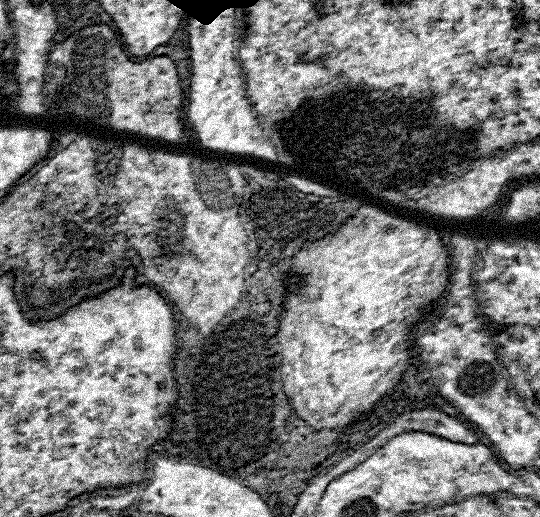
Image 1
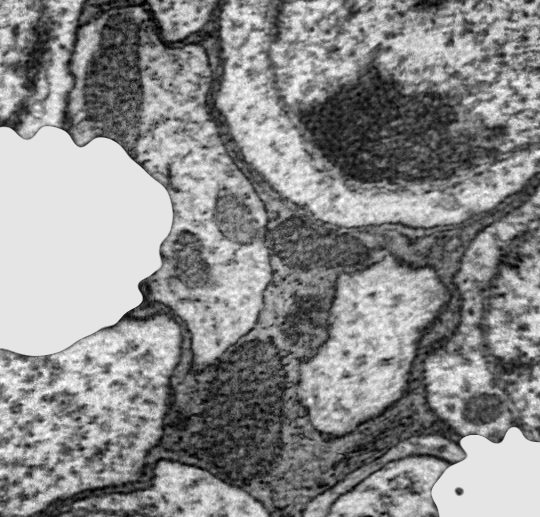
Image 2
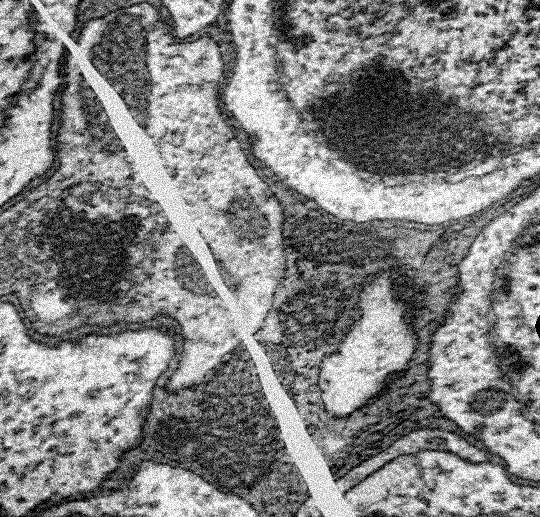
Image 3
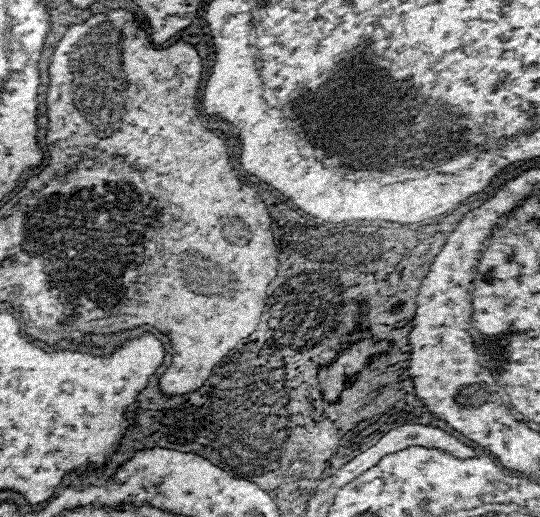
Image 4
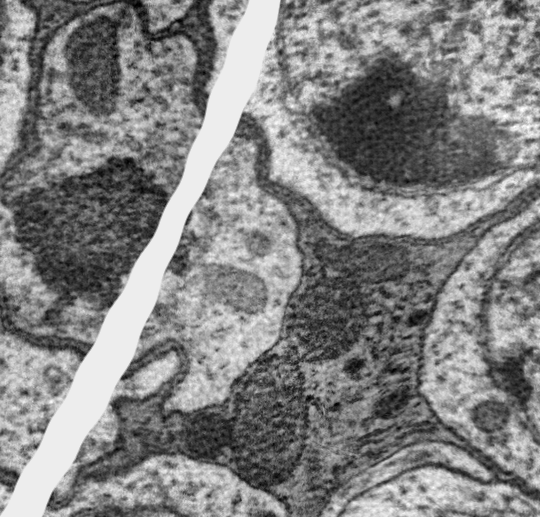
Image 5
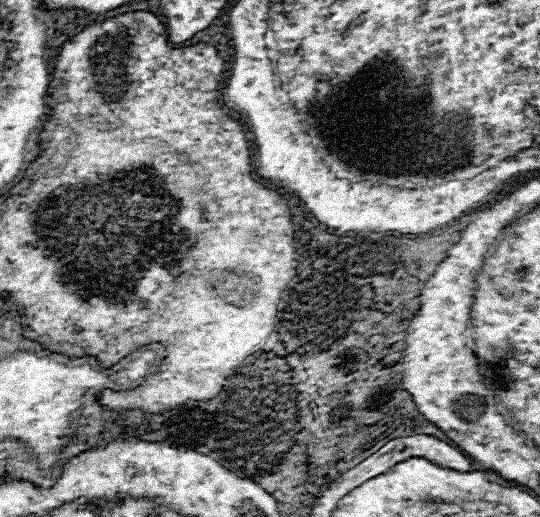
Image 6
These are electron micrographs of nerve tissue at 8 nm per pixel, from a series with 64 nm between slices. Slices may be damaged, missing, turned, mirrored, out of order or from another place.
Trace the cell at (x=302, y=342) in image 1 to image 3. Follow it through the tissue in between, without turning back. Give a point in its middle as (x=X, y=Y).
(x=381, y=344)

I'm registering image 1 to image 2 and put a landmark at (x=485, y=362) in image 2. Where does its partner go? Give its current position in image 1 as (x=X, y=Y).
(x=475, y=324)

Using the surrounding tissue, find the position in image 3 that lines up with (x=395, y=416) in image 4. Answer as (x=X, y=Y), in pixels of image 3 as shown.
(x=407, y=420)

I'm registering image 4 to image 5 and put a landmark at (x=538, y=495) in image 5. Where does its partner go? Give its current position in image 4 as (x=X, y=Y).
(x=514, y=470)

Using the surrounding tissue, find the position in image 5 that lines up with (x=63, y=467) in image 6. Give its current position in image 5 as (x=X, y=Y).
(x=80, y=475)

